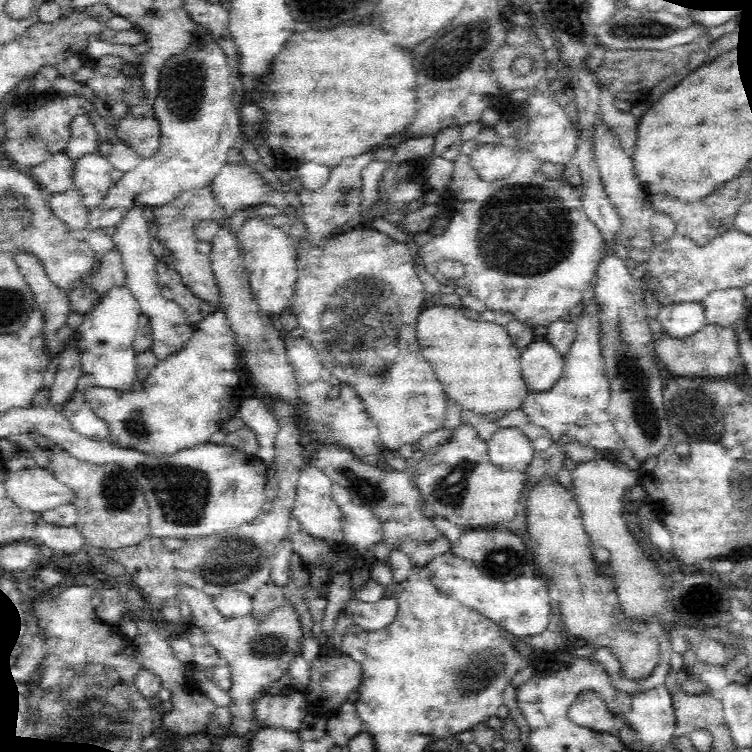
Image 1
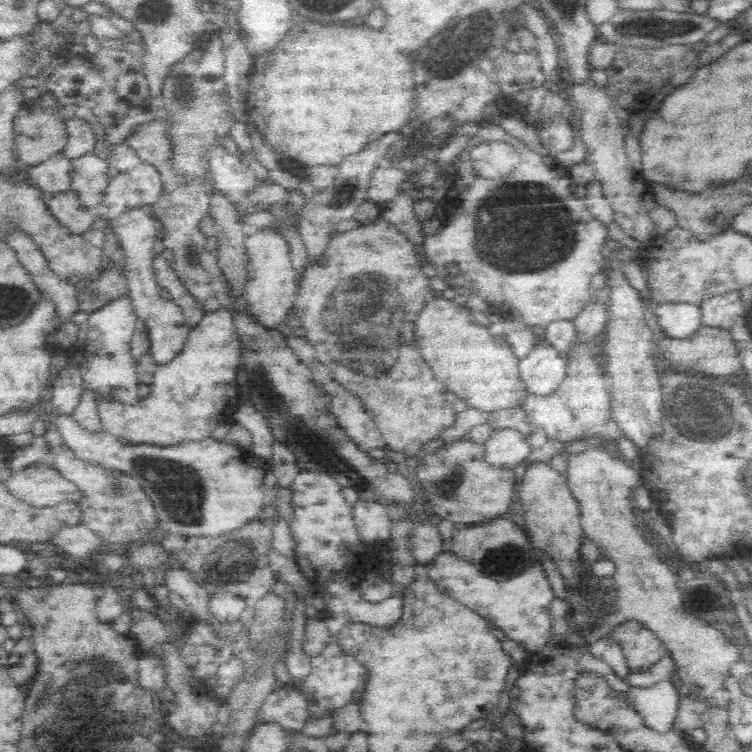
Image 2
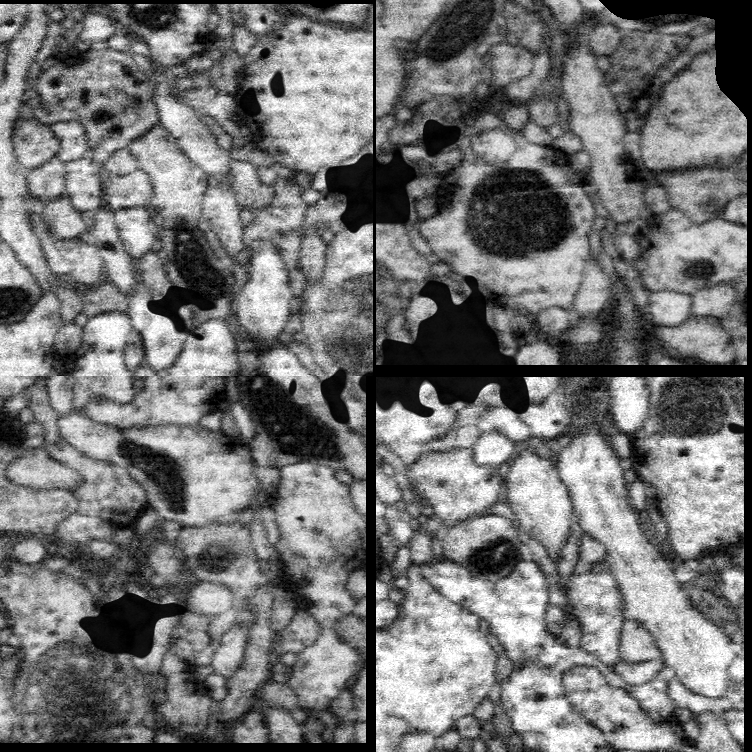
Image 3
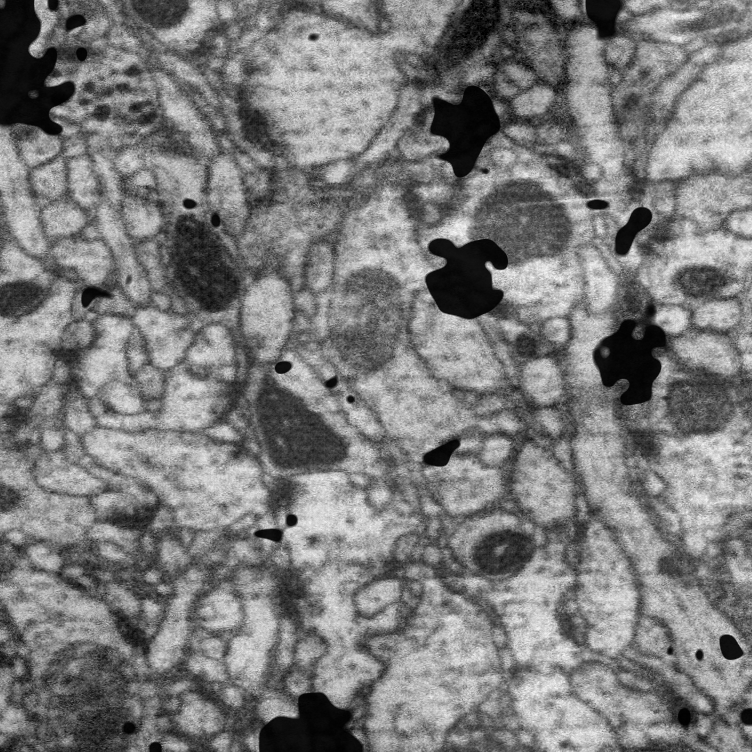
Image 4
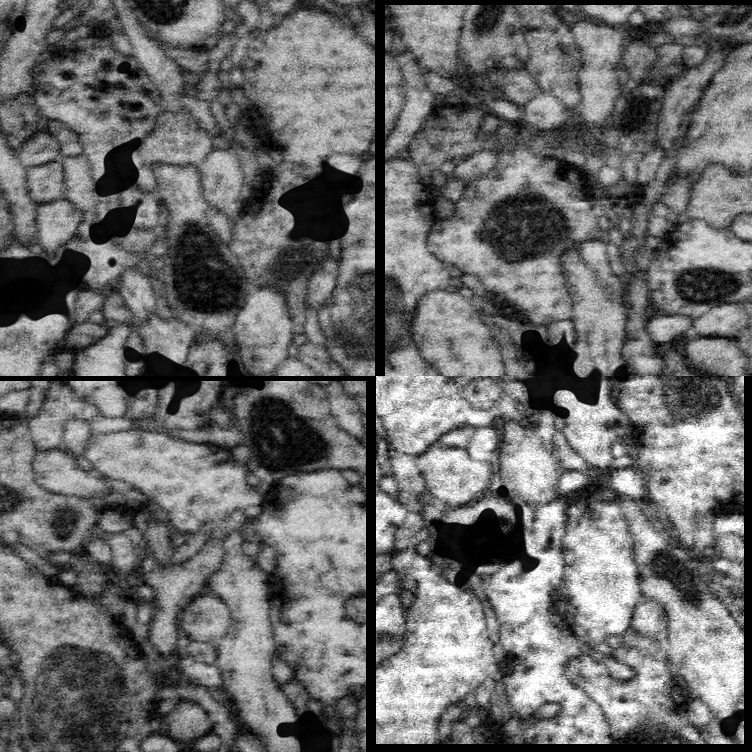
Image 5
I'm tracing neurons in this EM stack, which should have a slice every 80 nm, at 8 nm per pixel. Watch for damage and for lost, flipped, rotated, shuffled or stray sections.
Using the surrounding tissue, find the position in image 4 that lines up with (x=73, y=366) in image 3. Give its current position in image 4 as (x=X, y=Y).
(x=77, y=363)

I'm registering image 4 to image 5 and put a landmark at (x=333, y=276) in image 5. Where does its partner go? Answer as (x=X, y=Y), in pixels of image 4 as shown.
(x=335, y=276)

